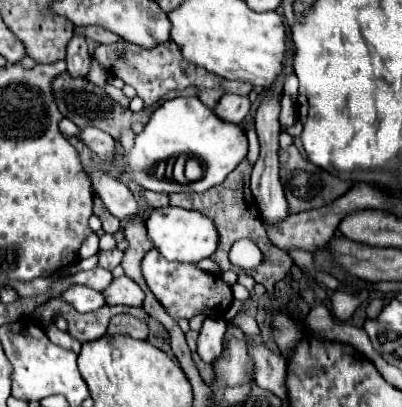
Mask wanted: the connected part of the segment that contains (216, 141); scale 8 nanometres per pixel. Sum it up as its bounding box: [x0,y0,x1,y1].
[111,97,247,193]

